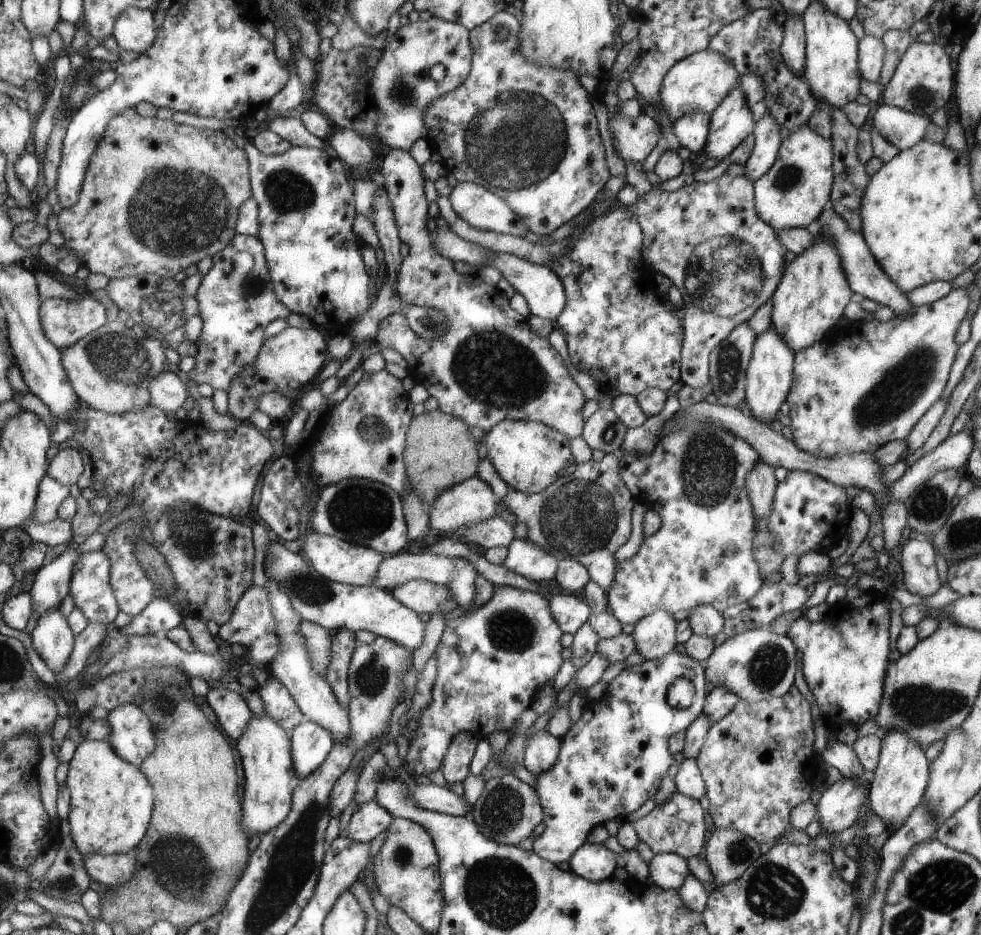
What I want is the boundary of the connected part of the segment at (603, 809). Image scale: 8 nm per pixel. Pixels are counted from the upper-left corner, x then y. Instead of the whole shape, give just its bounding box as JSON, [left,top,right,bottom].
[532,647,705,864]

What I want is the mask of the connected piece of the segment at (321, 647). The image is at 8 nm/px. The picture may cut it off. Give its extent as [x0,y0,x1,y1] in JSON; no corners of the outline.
[300,619,334,677]

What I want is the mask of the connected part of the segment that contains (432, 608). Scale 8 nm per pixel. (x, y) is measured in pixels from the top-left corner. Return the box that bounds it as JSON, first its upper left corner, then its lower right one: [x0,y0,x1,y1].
[390,579,457,617]

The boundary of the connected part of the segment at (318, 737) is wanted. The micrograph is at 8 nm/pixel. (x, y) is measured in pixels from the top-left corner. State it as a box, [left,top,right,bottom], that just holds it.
[291,719,336,780]

